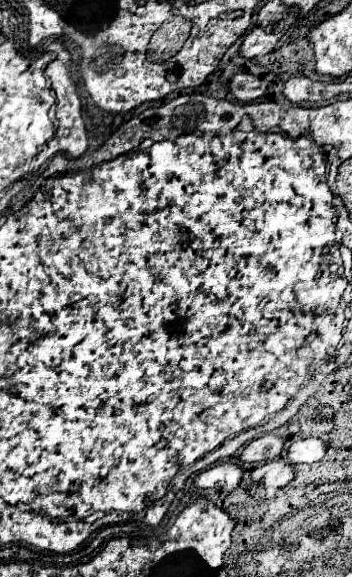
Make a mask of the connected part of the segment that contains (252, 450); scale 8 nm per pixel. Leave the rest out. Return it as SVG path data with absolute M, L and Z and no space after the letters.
M264 434L248 442L240 454L240 462L270 462L280 458L282 440L276 434Z

